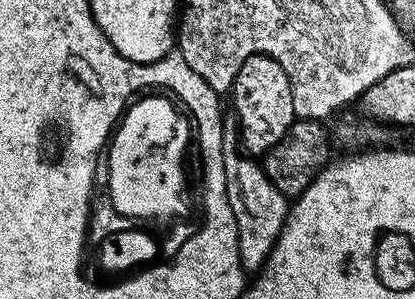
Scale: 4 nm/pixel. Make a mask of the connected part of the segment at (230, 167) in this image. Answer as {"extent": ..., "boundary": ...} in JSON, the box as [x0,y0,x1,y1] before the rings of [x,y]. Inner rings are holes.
{"extent":[222,124,288,271],"boundary":[[[223,124],[222,158],[228,187],[228,203],[232,207],[232,215],[236,215],[242,267],[247,271],[257,271],[265,265],[284,227],[288,212],[288,199],[280,191],[276,191],[272,179],[268,179],[265,168],[259,162],[257,165],[254,162],[257,160],[240,148],[240,130],[237,124]]]}

